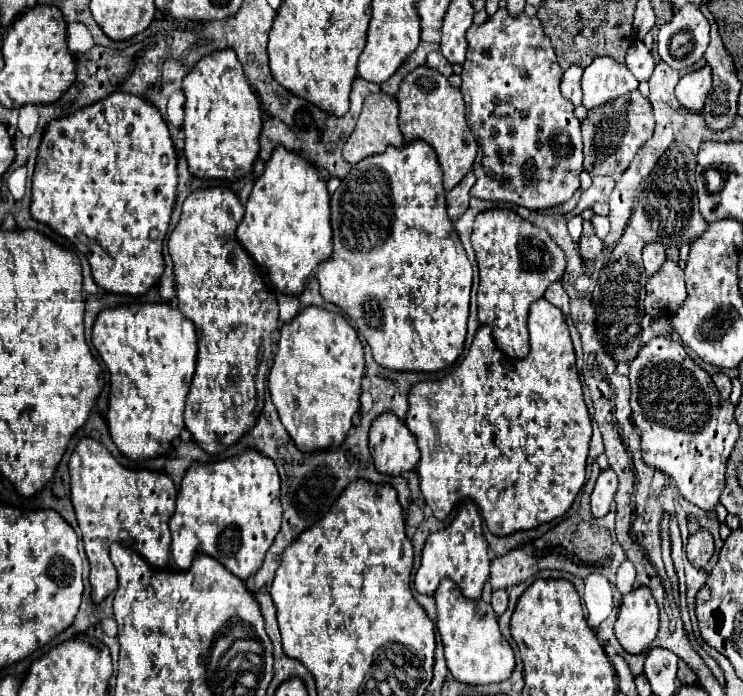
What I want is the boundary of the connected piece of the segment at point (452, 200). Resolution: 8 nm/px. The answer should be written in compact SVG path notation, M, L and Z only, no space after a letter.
M468 173L446 197L446 205L448 205L448 215L452 221L456 221L466 209L468 209L468 201L470 201L470 187L474 185L474 175Z

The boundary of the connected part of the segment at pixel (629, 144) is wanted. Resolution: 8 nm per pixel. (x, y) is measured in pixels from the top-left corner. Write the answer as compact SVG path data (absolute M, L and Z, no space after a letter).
M632 91L628 95L622 95L620 99L614 99L612 103L606 103L604 107L598 107L596 111L588 111L588 117L582 121L582 141L584 141L584 169L594 175L620 175L628 169L638 149L652 137L654 133L654 117L652 117L652 105L646 97L642 97L638 91Z

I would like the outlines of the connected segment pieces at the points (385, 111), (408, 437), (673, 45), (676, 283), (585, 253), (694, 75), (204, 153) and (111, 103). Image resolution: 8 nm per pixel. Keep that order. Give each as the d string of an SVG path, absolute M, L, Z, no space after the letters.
M372 93L364 99L364 109L358 117L356 129L352 131L352 135L344 145L344 159L354 165L368 155L382 153L388 145L396 145L396 147L404 145L404 137L398 127L398 101L388 93Z
M394 413L378 415L370 425L370 453L380 473L402 475L412 471L420 459L414 433Z
M688 3L658 29L658 53L672 69L694 67L706 53L710 23L702 11Z
M666 261L658 275L652 275L646 285L644 307L652 319L674 315L686 301L688 291L684 283L684 271L678 263Z
M588 219L584 223L584 235L582 235L578 245L580 245L580 255L584 259L598 259L600 253L604 251L604 243L594 235L594 227Z
M706 65L698 71L686 73L678 81L676 97L686 109L690 109L694 113L700 113L710 89L712 89L712 69Z
M232 49L204 55L184 77L184 155L190 173L202 179L240 179L252 171L258 157L262 107L250 89Z
M112 93L68 117L48 123L38 149L32 177L30 213L36 221L50 225L70 239L86 255L94 281L110 293L142 295L162 271L162 245L168 233L172 207L176 203L176 151L168 127L158 109L142 97Z

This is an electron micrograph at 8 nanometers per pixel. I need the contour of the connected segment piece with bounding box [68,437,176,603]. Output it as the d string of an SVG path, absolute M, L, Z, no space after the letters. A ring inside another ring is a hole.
M84 437L76 445L70 457L68 469L70 469L70 497L72 497L72 505L76 511L80 531L84 535L84 549L90 561L90 583L92 583L94 603L100 603L104 597L116 591L116 569L108 557L110 543L118 541L124 547L128 545L130 549L140 553L152 567L168 565L168 553L170 553L168 519L176 507L176 487L166 473L146 471L146 469L140 469L140 471L126 469L112 457L112 453L102 443L98 443L92 437Z

